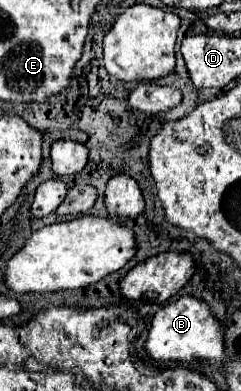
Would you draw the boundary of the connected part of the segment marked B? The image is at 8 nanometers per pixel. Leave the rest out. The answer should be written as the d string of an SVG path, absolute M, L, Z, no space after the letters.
M181 295L177 301L169 301L153 317L151 331L147 337L149 355L161 363L165 361L193 361L193 359L215 359L223 361L225 357L225 325L215 319L215 315L193 295Z

